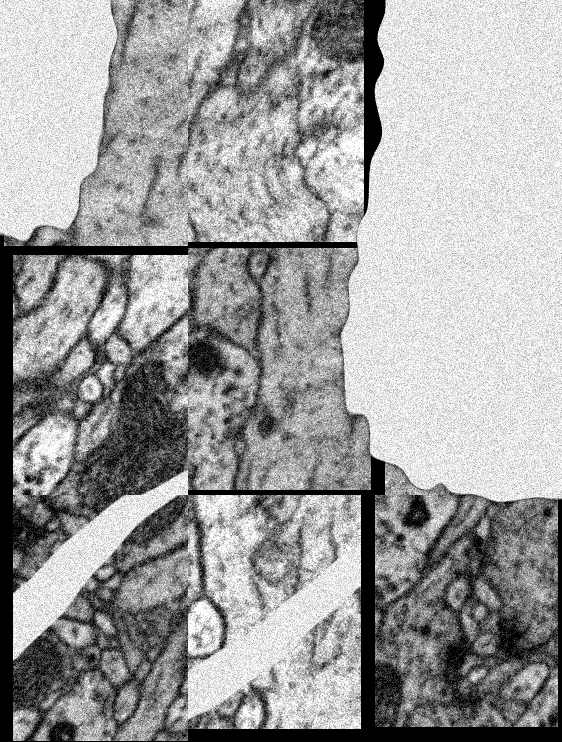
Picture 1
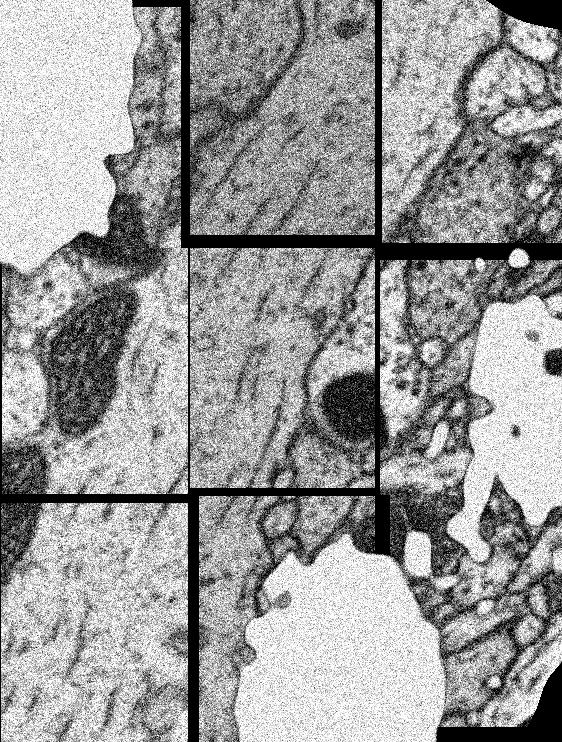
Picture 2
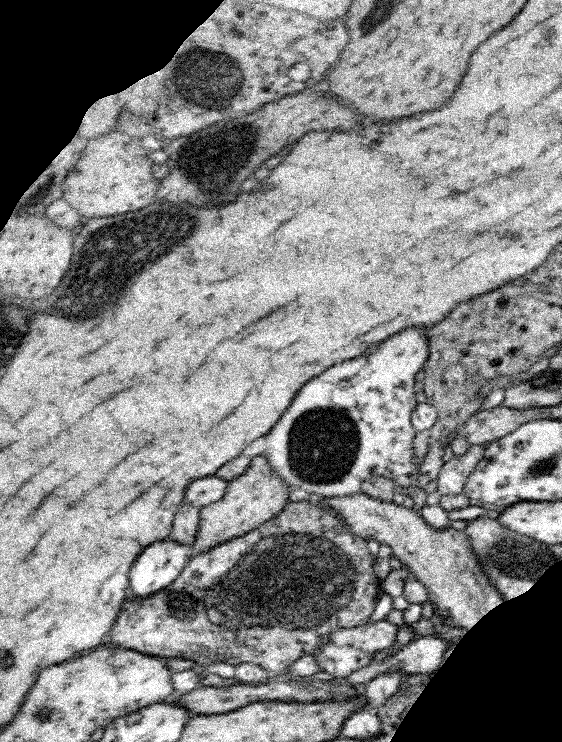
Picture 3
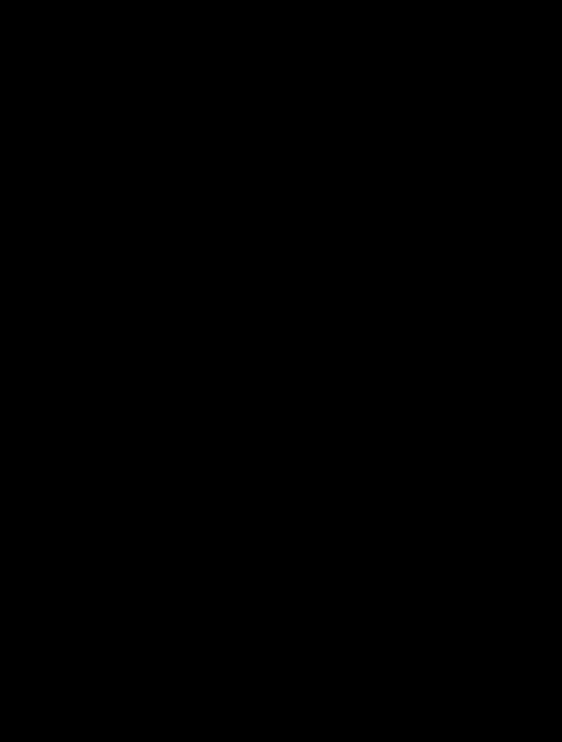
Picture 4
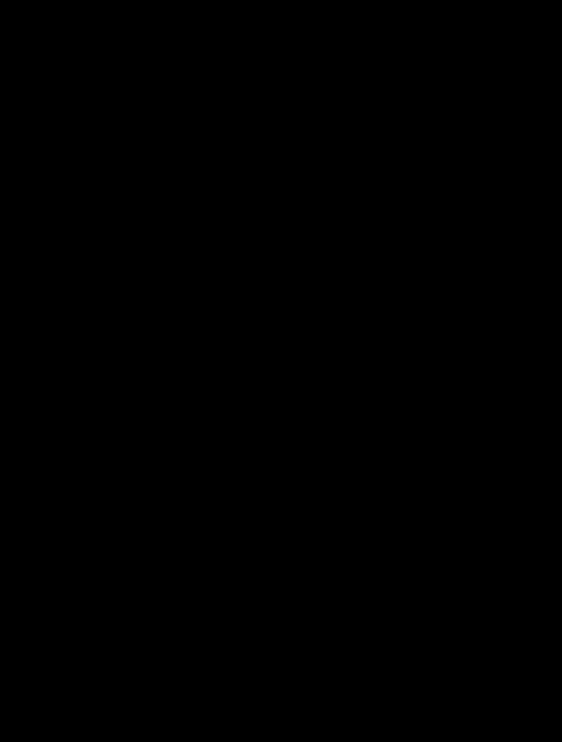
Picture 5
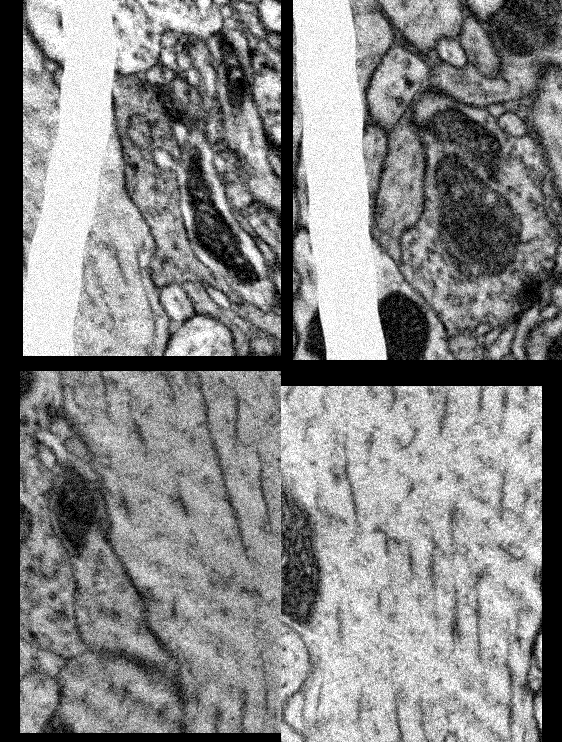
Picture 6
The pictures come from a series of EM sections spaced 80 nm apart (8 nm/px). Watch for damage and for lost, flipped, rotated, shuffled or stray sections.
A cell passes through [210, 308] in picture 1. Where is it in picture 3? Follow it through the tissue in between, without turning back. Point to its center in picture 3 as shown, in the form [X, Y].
[253, 498]

